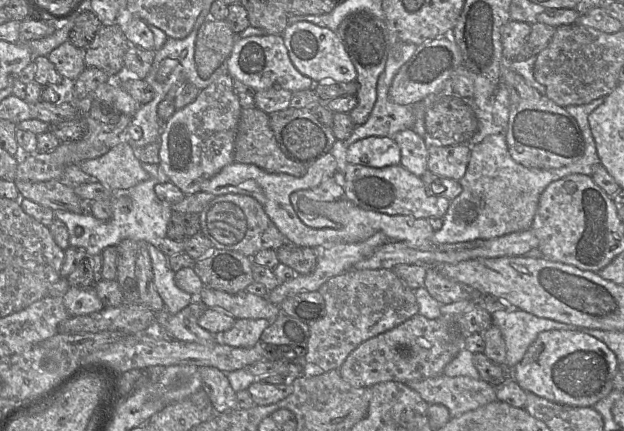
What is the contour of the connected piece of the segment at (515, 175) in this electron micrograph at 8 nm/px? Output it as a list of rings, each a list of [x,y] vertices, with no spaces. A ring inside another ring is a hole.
[[[601,97],[584,105],[570,105],[565,107],[567,112],[577,121],[582,132],[585,150],[583,156],[575,163],[557,169],[529,169],[515,162],[509,154],[505,134],[489,135],[471,149],[470,160],[464,176],[459,180],[462,192],[450,202],[450,206],[443,219],[443,226],[434,232],[434,243],[452,244],[481,239],[492,239],[517,231],[531,228],[542,192],[547,186],[571,174],[584,174],[591,176],[594,168],[600,164],[596,151],[596,144],[589,125],[589,114],[604,102]]]

